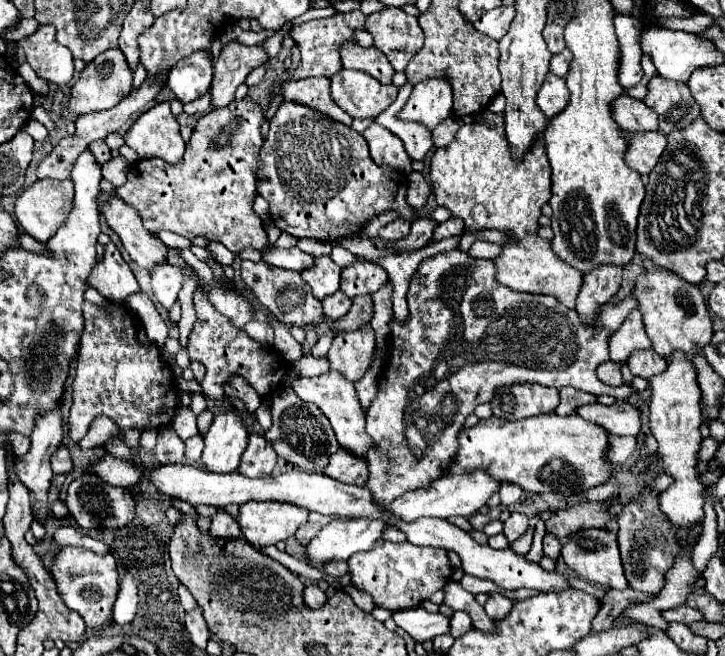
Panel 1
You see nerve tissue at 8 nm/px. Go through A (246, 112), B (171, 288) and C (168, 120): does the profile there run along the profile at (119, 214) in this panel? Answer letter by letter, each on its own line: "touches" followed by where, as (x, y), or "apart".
A: touches (137, 212)
B: touches (158, 264)
C: apart

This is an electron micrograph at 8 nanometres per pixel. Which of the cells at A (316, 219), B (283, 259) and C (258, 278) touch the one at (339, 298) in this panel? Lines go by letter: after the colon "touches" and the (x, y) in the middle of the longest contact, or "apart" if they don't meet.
A: apart
B: apart
C: touches (321, 311)

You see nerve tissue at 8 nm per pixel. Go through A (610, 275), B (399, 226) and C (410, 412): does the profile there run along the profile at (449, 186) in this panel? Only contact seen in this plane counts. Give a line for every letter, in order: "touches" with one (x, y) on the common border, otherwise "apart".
A: touches (579, 291)
B: apart
C: touches (522, 291)

